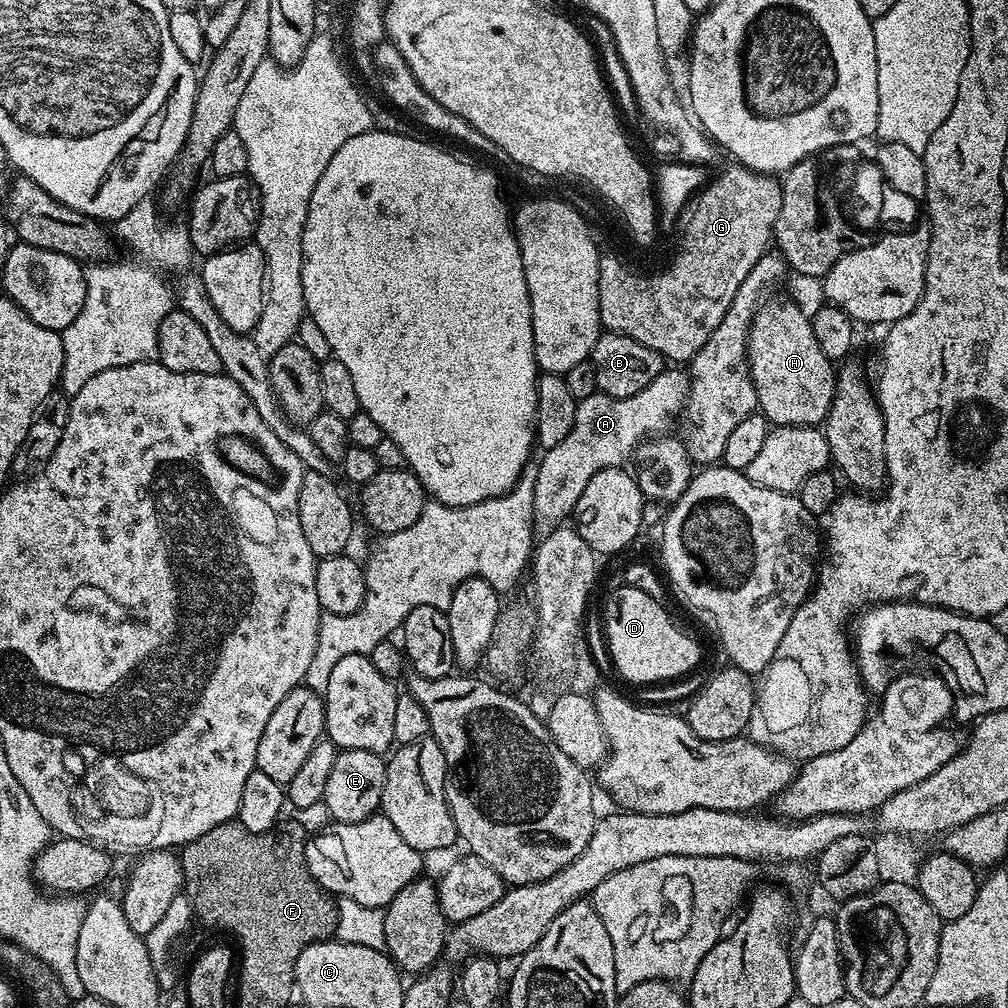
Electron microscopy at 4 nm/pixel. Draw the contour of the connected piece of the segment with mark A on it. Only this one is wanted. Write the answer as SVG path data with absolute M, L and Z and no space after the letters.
M672 366L660 372L646 390L638 390L630 398L610 398L602 392L590 398L582 398L576 406L574 426L558 446L543 453L536 469L534 484L534 532L537 537L549 536L554 529L561 527L564 520L573 515L586 482L607 468L619 468L633 459L636 447L654 436L663 436L668 428L677 423L684 400L688 397L688 377L679 367Z

